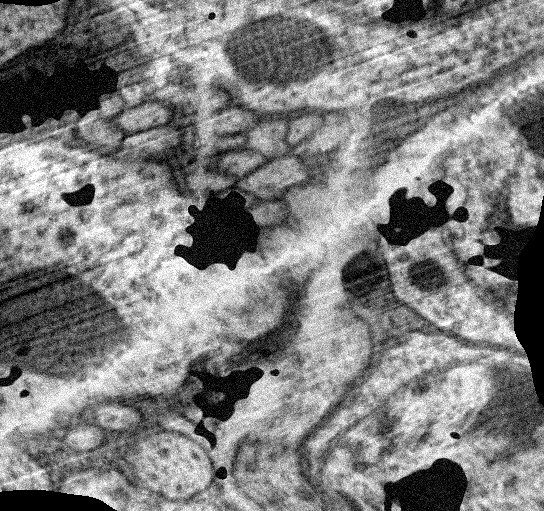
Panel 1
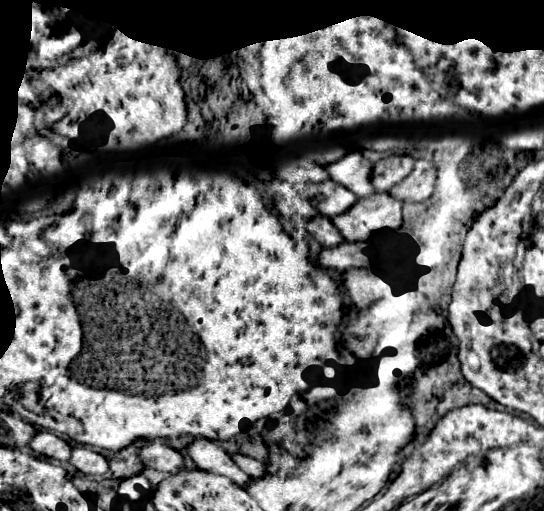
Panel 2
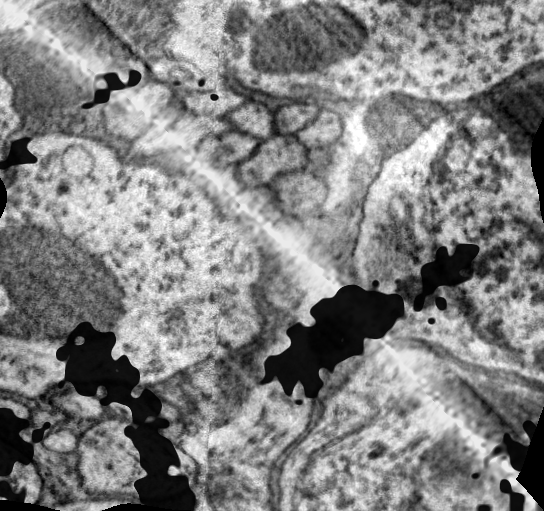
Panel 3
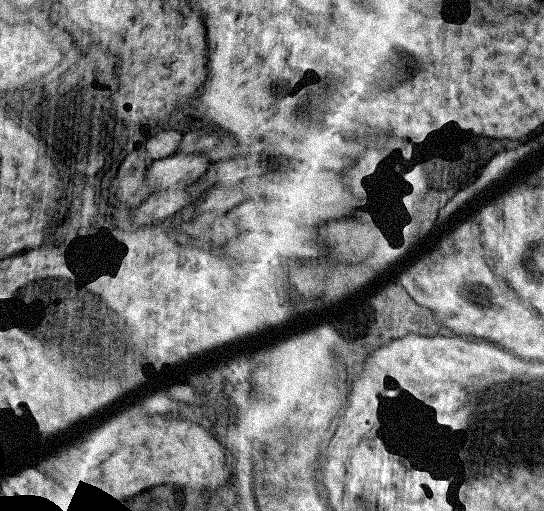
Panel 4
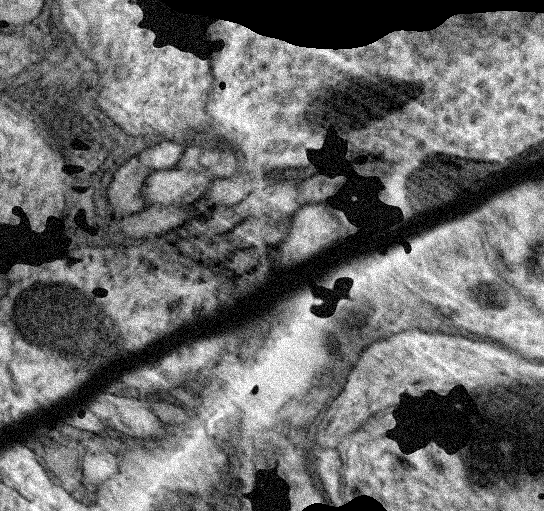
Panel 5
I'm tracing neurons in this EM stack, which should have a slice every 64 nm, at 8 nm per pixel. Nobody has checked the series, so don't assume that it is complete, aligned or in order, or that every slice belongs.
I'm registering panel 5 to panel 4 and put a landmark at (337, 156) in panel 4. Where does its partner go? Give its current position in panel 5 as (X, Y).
(330, 186)

